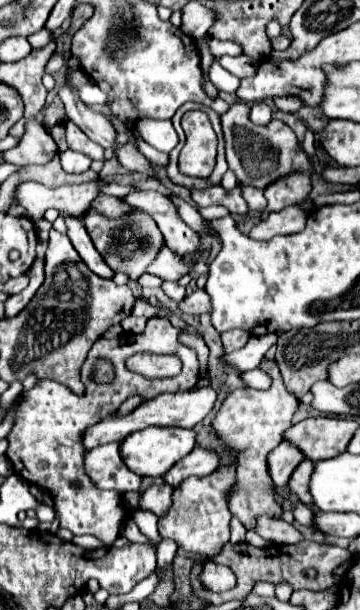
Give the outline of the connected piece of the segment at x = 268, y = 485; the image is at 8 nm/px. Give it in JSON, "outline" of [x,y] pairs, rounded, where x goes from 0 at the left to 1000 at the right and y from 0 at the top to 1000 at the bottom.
{"outline":[[[733,587],[722,593],[722,607],[733,607],[756,620],[756,633],[744,639],[700,639],[700,636],[667,636],[628,649],[617,659],[600,685],[594,685],[594,705],[617,725],[622,734],[644,741],[644,757],[656,767],[656,790],[644,793],[633,807],[633,826],[639,839],[694,869],[706,862],[706,849],[722,843],[744,846],[778,846],[778,826],[767,816],[761,793],[750,787],[744,767],[739,767],[739,748],[778,728],[778,711],[811,698],[811,682],[828,672],[828,656],[789,636],[783,616],[772,610],[772,597],[761,590]]]}

